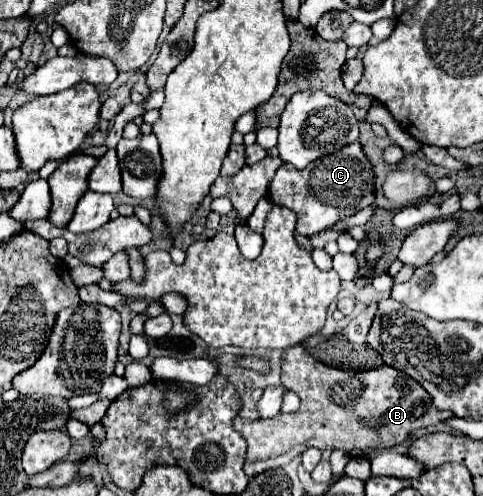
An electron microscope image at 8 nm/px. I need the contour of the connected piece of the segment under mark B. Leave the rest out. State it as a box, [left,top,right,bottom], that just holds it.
[234,345,452,477]

